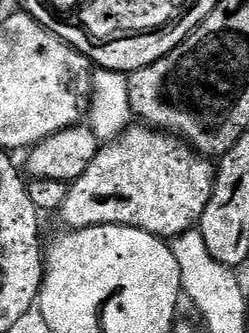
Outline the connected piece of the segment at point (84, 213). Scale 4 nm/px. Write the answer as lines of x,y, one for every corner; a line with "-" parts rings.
136,123
125,129
116,141
101,144
98,155
94,155
94,163
82,171
77,181
69,184
58,217
68,224
65,226
69,230
89,229
92,225
125,225
152,233
155,237
175,239
199,226
215,182
216,170
209,158
200,156
171,133

